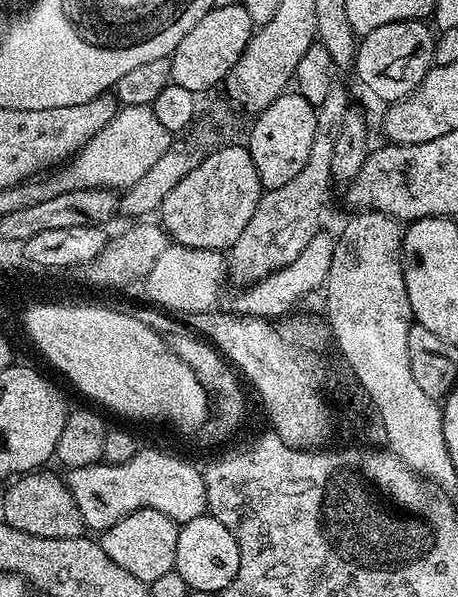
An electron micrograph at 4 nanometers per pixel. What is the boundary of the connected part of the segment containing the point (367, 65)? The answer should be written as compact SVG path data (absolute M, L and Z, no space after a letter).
M403 20L363 33L356 45L354 73L378 99L383 102L401 100L424 81L436 59L436 36L428 26L423 20Z

